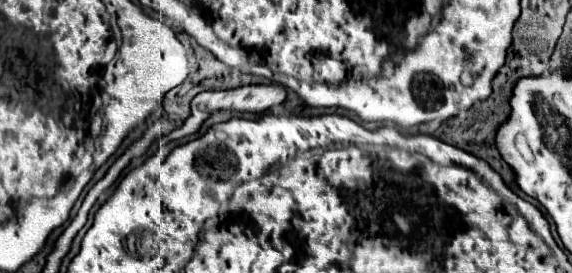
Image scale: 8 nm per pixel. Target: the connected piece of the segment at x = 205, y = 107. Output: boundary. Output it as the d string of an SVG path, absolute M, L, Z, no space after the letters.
M259 84L259 86L241 86L235 90L207 90L193 98L191 116L183 122L181 128L165 136L167 142L189 136L199 130L203 120L207 120L217 110L235 110L235 112L263 112L273 104L285 100L283 86Z

